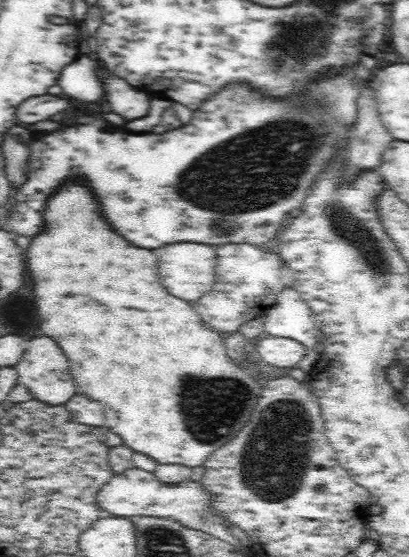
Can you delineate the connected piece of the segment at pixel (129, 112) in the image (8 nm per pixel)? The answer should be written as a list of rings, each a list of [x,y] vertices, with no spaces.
[[[108,75],[108,83],[106,83],[106,93],[110,99],[108,105],[112,107],[112,113],[120,115],[124,121],[134,121],[140,119],[142,115],[148,115],[150,109],[150,97],[138,89],[134,89],[132,85],[128,85],[126,81]]]

